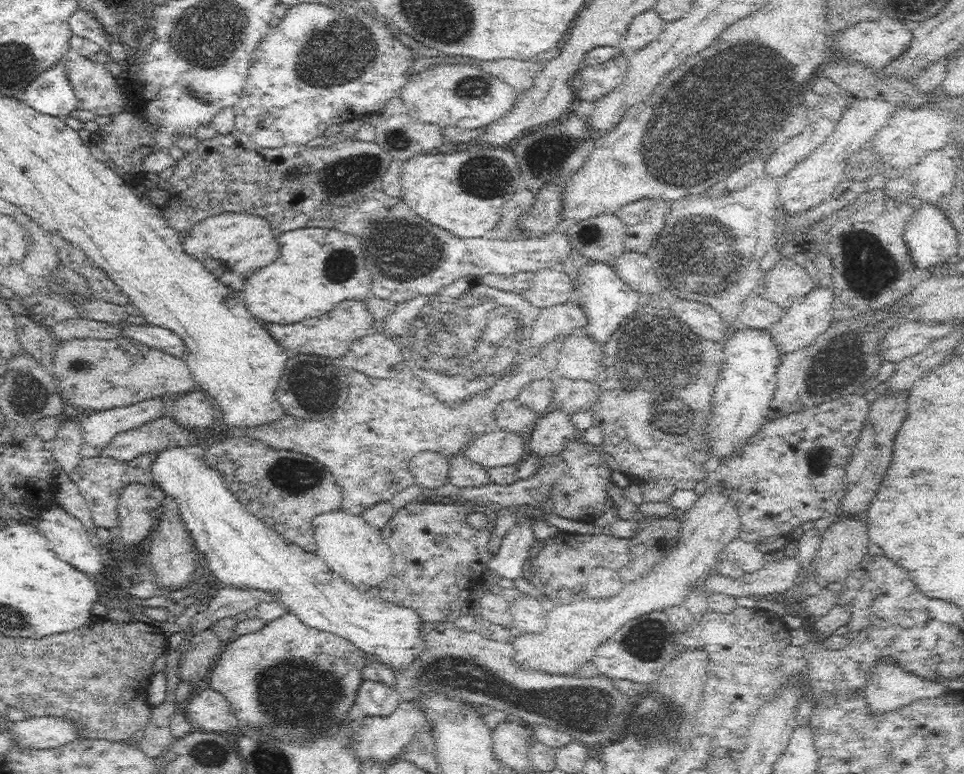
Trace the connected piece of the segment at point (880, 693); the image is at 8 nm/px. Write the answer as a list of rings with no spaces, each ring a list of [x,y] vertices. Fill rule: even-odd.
[[[880,660],[870,671],[864,688],[864,697],[868,701],[868,713],[871,715],[892,712],[901,706],[915,702],[915,700],[942,696],[946,692],[948,689],[942,683],[912,674],[912,672],[902,669],[894,660]]]

